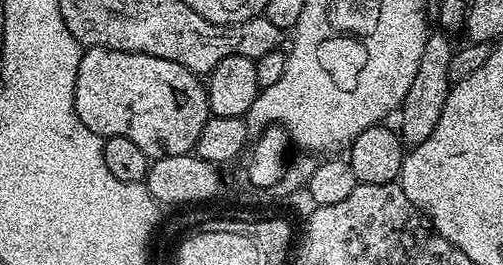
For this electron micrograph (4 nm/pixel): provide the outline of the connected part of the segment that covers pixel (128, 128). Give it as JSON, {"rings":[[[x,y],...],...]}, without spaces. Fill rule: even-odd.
{"rings":[[[86,47],[81,53],[79,74],[75,78],[75,110],[96,136],[131,138],[143,154],[150,158],[158,156],[187,156],[197,147],[199,134],[209,121],[209,94],[202,77],[189,72],[179,62],[155,58],[138,52],[124,52],[110,48]]]}

